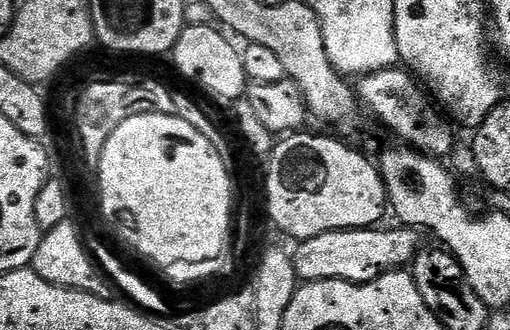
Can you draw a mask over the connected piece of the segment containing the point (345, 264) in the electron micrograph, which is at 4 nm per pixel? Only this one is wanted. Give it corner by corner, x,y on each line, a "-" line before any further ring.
396,225
393,231
380,231
379,226
355,227
349,231
331,231
310,237
299,244
294,252
296,274
301,280
313,283
337,279
351,283
369,283
387,271
404,269
421,250
421,232
414,227

